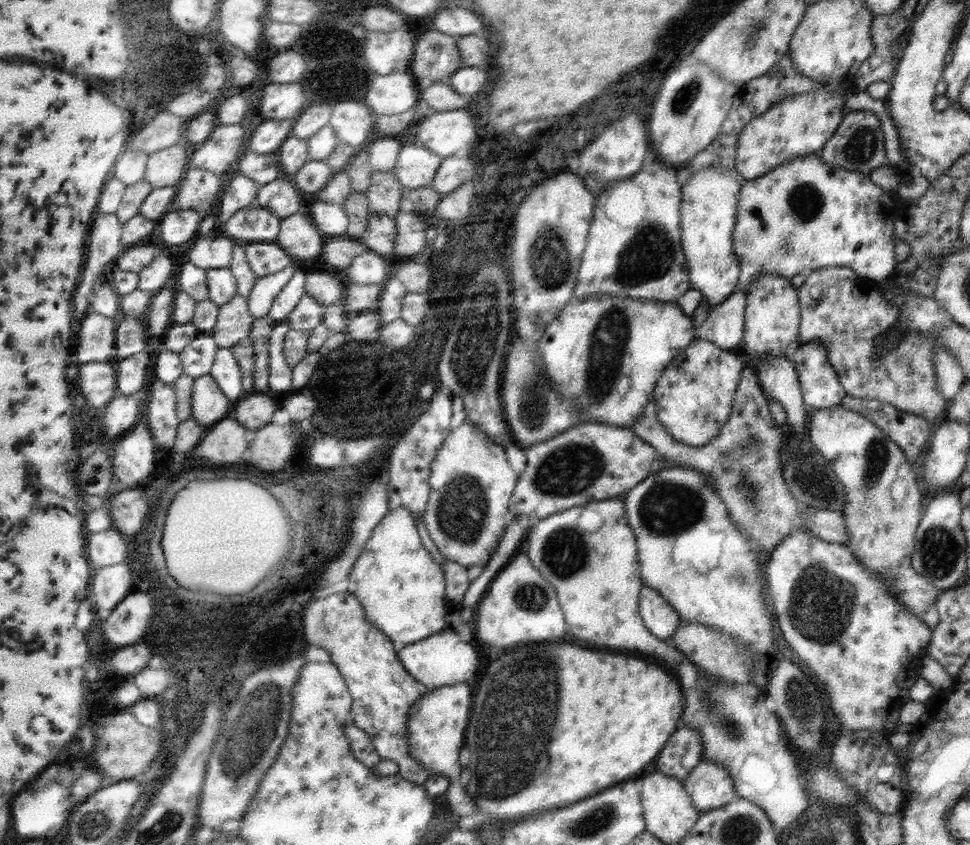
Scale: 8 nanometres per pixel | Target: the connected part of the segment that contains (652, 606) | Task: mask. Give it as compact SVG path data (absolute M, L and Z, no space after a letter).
M642 586L638 610L644 627L654 636L667 641L673 638L681 622L680 615L660 597L660 593Z

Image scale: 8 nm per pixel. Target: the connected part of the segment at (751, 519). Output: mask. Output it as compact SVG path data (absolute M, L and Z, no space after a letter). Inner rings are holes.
M743 357L743 359L746 361L744 364L744 368L742 368L741 373L741 379L738 383L736 392L734 393L733 398L733 407L731 410L731 413L729 414L729 417L727 418L727 421L724 423L724 426L720 429L720 432L716 435L716 438L713 438L708 444L705 444L704 446L694 448L688 445L685 445L683 442L678 442L675 438L671 437L671 434L660 424L660 421L657 419L656 412L657 408L656 405L653 402L649 402L643 410L643 413L641 414L641 417L636 421L636 424L631 428L640 438L644 439L644 442L647 442L650 446L653 446L656 449L657 456L660 456L660 458L663 459L663 467L684 467L689 468L690 470L694 470L696 472L700 472L703 475L705 475L708 479L711 479L711 487L715 491L715 493L722 499L722 502L726 505L729 517L731 518L731 521L734 522L738 529L742 530L746 534L746 537L748 539L754 541L758 546L759 551L762 551L762 554L766 556L768 554L768 557L772 555L772 552L774 549L776 549L777 546L780 546L780 543L785 539L789 537L789 534L793 531L799 528L799 526L807 526L809 530L811 530L811 534L813 536L817 536L820 540L825 540L826 542L832 542L832 543L842 543L846 544L847 540L849 539L849 534L847 533L846 523L844 520L844 515L842 510L840 512L830 512L830 510L817 510L817 508L814 507L808 507L808 506L802 506L791 494L789 491L789 488L787 487L786 481L783 477L783 467L782 467L782 452L785 444L786 437L788 437L788 428L786 425L782 426L779 425L772 416L772 413L769 411L769 406L766 404L767 397L764 391L761 388L761 384L759 383L757 374L755 372L755 368L752 368L748 360ZM747 442L755 442L755 445L748 449L745 452L745 455L743 457L740 457L739 459L735 459L733 457L733 454L741 448L744 444L747 444Z

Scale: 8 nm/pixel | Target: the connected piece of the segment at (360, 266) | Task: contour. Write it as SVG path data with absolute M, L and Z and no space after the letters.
M366 249L354 258L346 271L352 283L382 285L391 275L387 271L388 265L383 255Z

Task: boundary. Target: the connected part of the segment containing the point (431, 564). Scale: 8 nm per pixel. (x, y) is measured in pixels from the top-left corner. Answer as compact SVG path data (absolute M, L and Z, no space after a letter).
M405 506L389 510L380 524L376 525L372 536L365 544L366 548L354 562L348 577L350 584L347 592L356 596L364 607L367 621L388 636L397 652L408 643L422 641L445 630L449 622L448 610L452 606L445 592L445 574L420 542L414 522L415 517Z

